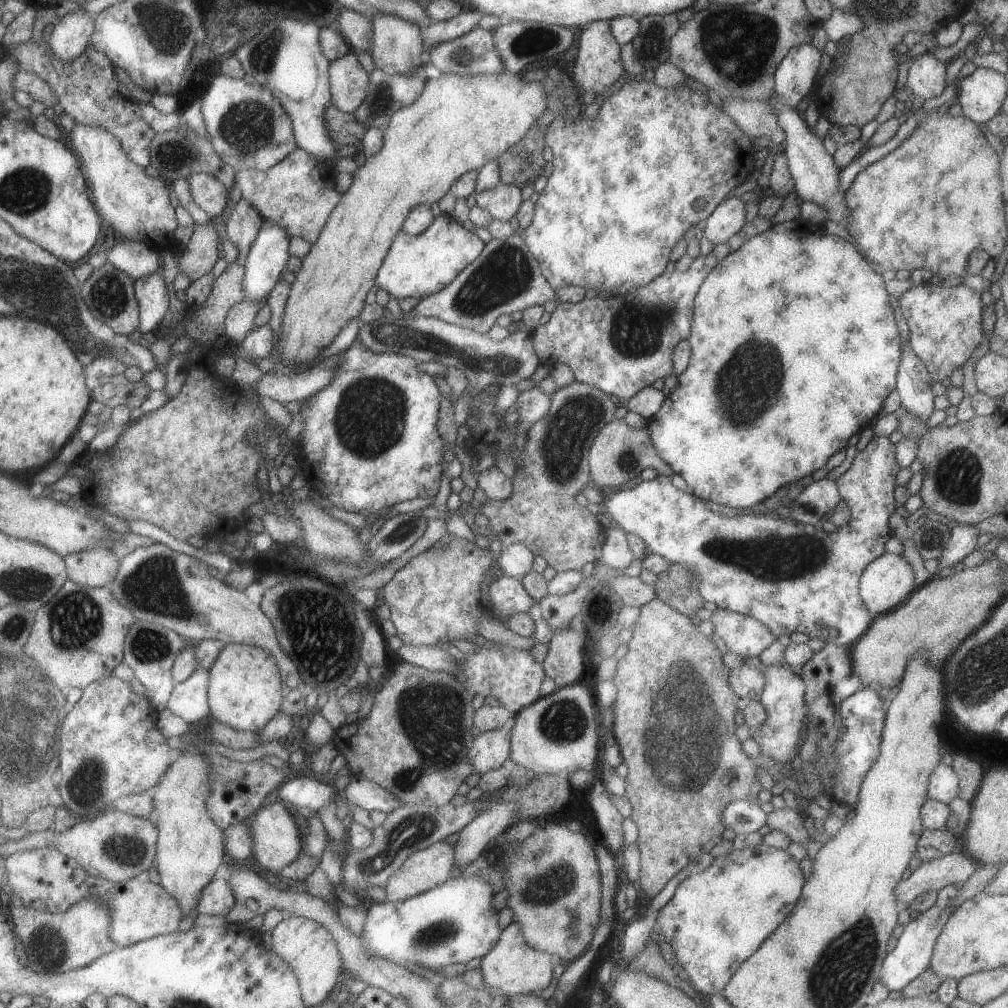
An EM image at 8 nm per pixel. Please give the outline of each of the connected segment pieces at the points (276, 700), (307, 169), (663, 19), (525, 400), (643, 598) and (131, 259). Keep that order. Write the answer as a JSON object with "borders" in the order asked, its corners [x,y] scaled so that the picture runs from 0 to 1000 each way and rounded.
{"borders":[[[[226,638],[207,664],[208,711],[239,725],[258,726],[279,704],[281,677],[275,655],[261,643]]],[[[294,146],[269,168],[233,170],[233,181],[249,203],[261,214],[279,222],[289,235],[300,235],[312,242],[326,214],[339,198],[334,189],[334,171],[325,161],[318,160],[301,147]]],[[[671,13],[633,17],[635,30],[628,40],[629,48],[637,61],[641,74],[649,73],[650,67],[664,60],[667,37],[675,28]]],[[[535,383],[514,390],[509,405],[516,412],[516,419],[526,425],[534,416],[542,413],[546,405],[547,392],[543,392]]],[[[619,570],[604,573],[600,577],[615,590],[618,599],[621,601],[635,603],[651,592],[650,582],[637,577],[635,572],[622,572]]],[[[115,237],[111,240],[106,258],[135,278],[156,269],[161,255],[155,246],[141,239]]]]}

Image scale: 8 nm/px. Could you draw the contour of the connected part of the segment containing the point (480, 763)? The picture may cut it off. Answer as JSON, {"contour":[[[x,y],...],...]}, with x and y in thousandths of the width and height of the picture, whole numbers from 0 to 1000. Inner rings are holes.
{"contour":[[[507,718],[472,730],[465,744],[465,755],[471,766],[479,769],[483,764],[505,757],[507,745]]]}

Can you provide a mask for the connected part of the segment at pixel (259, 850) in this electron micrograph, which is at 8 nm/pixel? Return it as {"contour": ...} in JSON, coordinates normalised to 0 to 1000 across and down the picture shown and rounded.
{"contour":[[[280,795],[263,798],[254,807],[249,826],[251,827],[251,849],[257,859],[263,861],[265,865],[276,866],[285,857],[302,852],[296,817]]]}

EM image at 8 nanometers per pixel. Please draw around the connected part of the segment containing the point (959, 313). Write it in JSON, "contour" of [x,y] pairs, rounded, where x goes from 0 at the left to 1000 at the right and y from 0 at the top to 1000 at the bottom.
{"contour":[[[923,280],[905,283],[892,294],[892,305],[902,323],[902,340],[927,378],[939,379],[946,366],[961,357],[976,337],[976,300],[972,291],[956,281],[945,285]]]}

